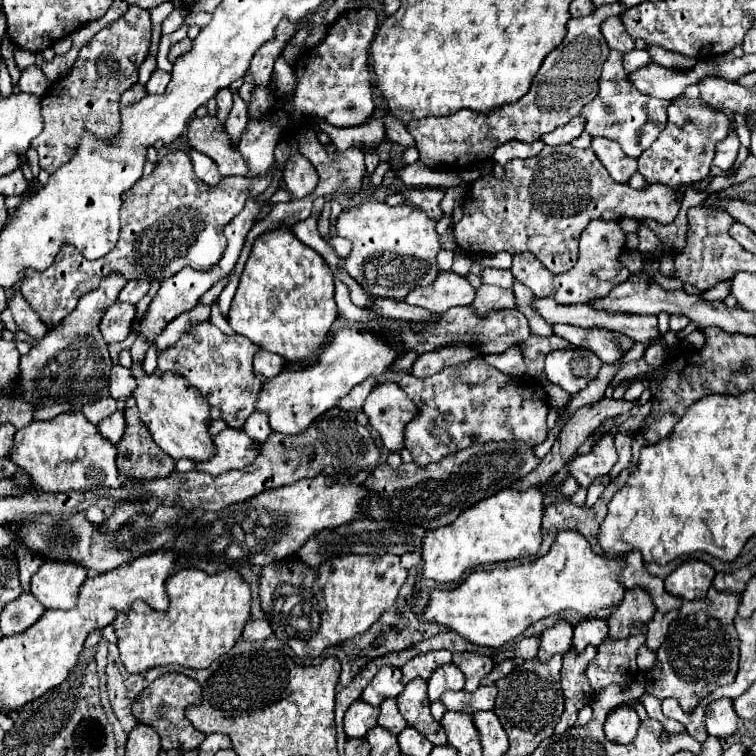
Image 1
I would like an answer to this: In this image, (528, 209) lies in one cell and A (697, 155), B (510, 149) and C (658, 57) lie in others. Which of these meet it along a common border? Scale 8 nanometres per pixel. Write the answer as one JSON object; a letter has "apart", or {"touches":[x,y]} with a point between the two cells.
{"A":{"touches":[663,184]},"B":{"touches":[525,157]},"C":"apart"}

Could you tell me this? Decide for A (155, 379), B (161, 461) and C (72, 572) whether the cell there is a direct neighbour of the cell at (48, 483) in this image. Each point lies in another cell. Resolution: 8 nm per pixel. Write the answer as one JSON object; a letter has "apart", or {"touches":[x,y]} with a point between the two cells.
{"A":"apart","B":{"touches":[115,462]},"C":"apart"}

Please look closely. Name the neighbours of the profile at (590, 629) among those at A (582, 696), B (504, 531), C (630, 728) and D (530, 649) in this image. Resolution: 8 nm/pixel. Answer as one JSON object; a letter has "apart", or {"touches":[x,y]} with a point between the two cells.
{"A":{"touches":[584,648]},"B":"apart","C":"apart","D":"apart"}

